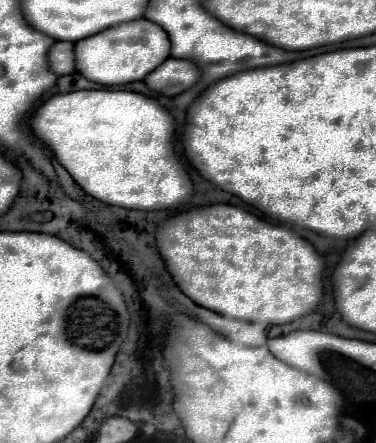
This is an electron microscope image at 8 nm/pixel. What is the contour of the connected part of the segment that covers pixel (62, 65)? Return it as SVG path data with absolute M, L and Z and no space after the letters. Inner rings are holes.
M56 41L52 51L48 53L48 61L52 63L52 71L56 75L70 75L76 71L76 57L74 57L74 43Z

